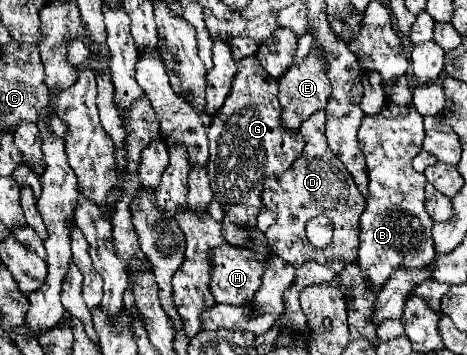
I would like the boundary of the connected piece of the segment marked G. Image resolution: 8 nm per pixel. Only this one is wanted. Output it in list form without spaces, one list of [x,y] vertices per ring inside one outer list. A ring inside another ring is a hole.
[[[246,57],[236,61],[238,73],[234,75],[230,93],[218,111],[218,115],[208,125],[210,141],[210,165],[208,177],[214,199],[224,209],[222,237],[234,247],[254,249],[258,257],[270,257],[270,245],[266,245],[264,233],[256,227],[256,217],[262,205],[262,185],[266,177],[284,173],[302,155],[304,137],[300,133],[290,133],[280,127],[282,107],[278,103],[276,91],[278,81],[264,73],[258,59]]]

